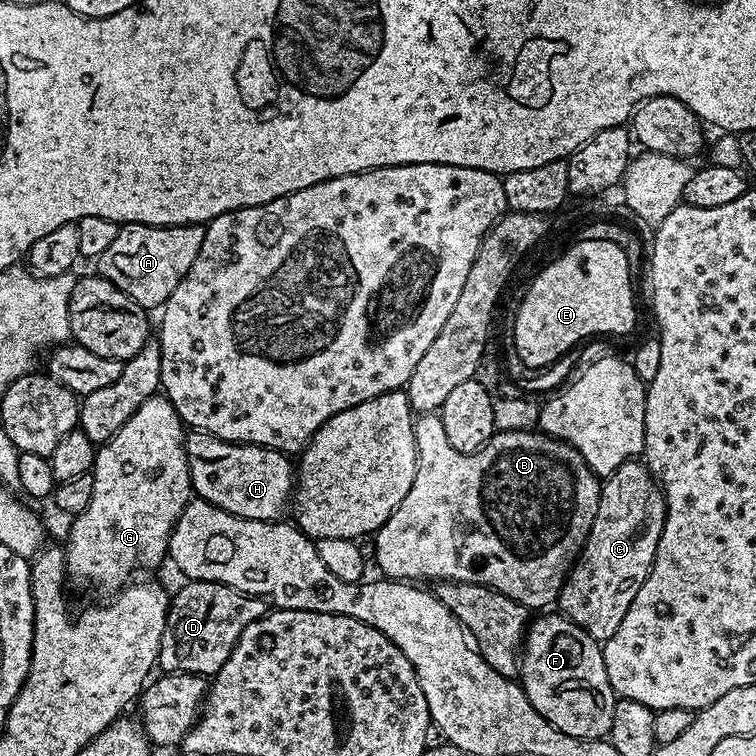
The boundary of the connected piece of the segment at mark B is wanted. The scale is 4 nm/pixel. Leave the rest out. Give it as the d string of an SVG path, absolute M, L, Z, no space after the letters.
M424 414L415 421L416 426L416 473L410 491L406 498L390 514L385 524L374 533L376 540L376 564L381 568L385 577L405 582L420 582L425 576L431 582L455 582L458 584L481 584L487 588L493 588L496 592L506 594L506 598L514 598L522 606L530 610L544 610L555 605L560 598L560 587L568 577L568 570L576 562L580 550L583 548L586 538L592 529L594 518L598 514L598 502L602 487L601 477L592 471L578 454L576 448L572 448L564 440L555 440L553 436L539 430L528 431L526 429L514 429L510 431L495 431L486 443L476 452L462 454L450 446L446 439L446 430L442 430L442 422L439 415Z

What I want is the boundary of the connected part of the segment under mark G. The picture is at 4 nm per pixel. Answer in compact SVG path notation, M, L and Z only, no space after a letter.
M157 394L149 398L146 402L142 402L142 406L138 406L138 410L134 410L134 414L130 414L130 419L126 422L126 426L122 426L122 430L118 430L118 434L114 434L114 438L110 438L105 444L99 445L96 453L96 464L92 467L92 477L94 478L94 495L90 497L90 506L86 506L86 510L82 510L71 521L72 529L68 532L68 544L64 548L64 567L67 575L76 584L88 588L93 584L100 592L108 592L107 594L115 594L125 587L133 579L132 572L136 572L139 568L156 568L168 556L168 539L174 530L174 526L178 522L178 518L182 514L182 510L193 499L192 483L190 482L190 470L188 469L188 459L186 458L186 450L184 449L184 441L186 439L186 425L180 416L174 410L174 406L168 397L163 394Z

